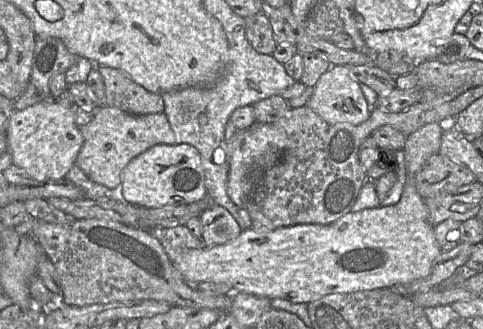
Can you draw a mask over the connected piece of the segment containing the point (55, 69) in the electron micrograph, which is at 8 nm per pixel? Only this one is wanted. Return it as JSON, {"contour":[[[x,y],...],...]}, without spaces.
{"contour":[[[36,35],[29,83],[14,101],[14,111],[51,100],[50,80],[56,74],[66,73],[78,58],[60,39]]]}

